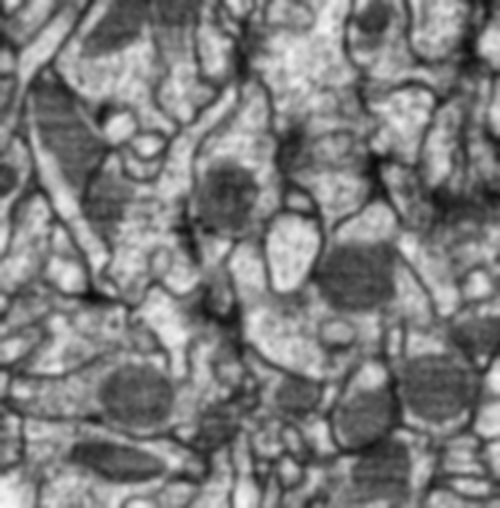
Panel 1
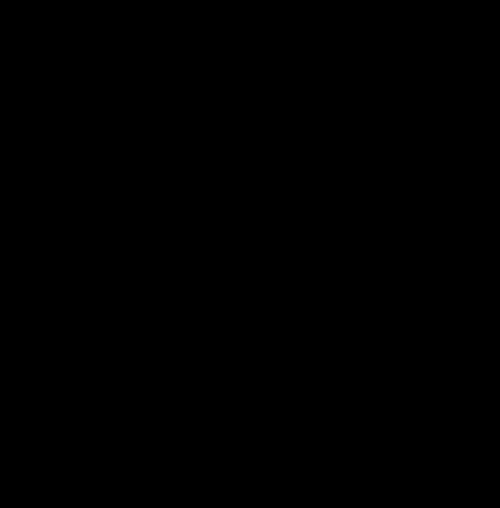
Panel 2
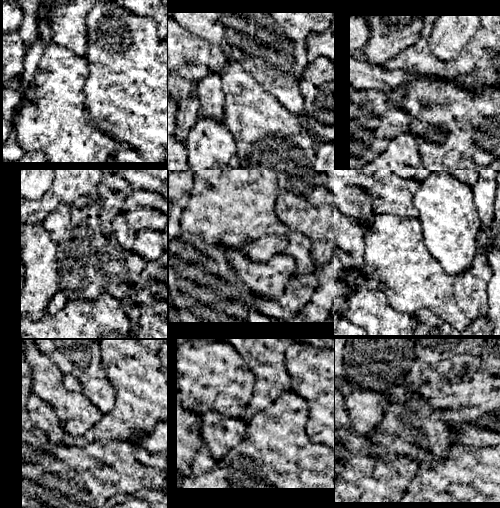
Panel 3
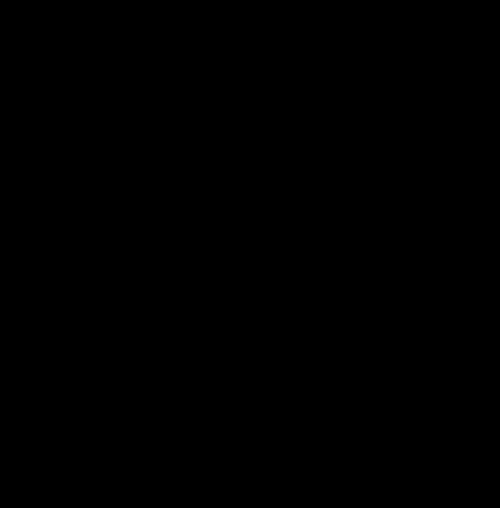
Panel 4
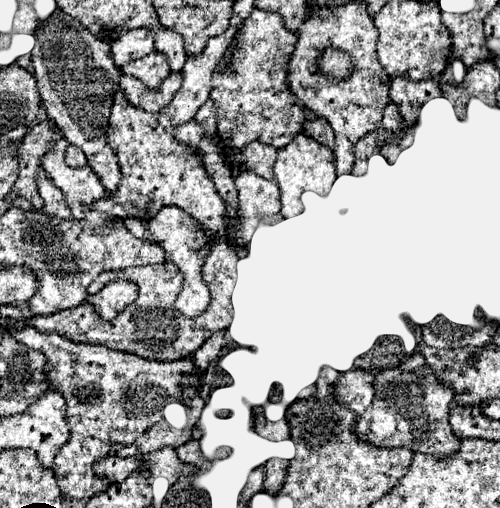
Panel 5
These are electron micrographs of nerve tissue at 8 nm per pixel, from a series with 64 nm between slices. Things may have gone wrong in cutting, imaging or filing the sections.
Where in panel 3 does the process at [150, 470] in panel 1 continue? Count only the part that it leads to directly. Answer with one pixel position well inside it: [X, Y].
[457, 131]

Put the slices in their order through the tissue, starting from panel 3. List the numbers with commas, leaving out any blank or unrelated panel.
3, 5, 1

